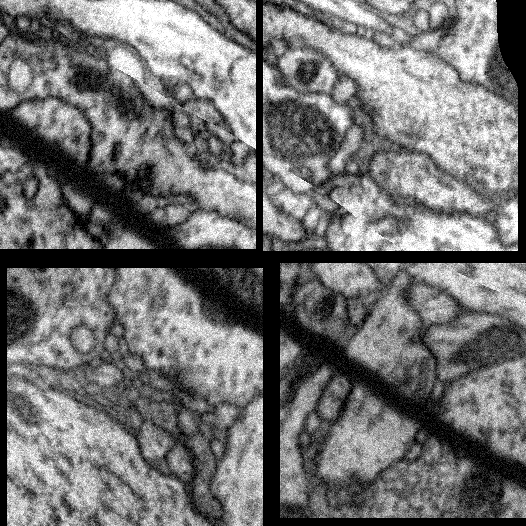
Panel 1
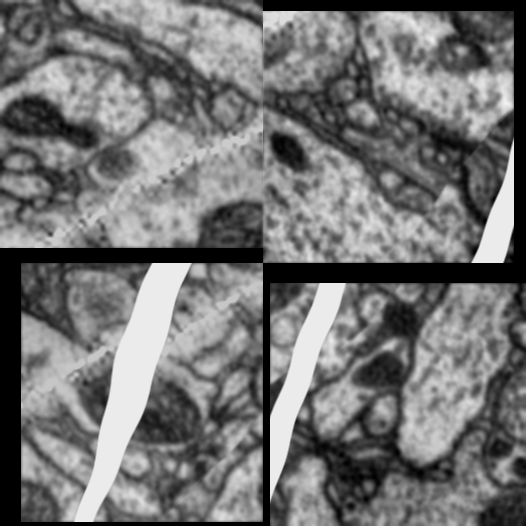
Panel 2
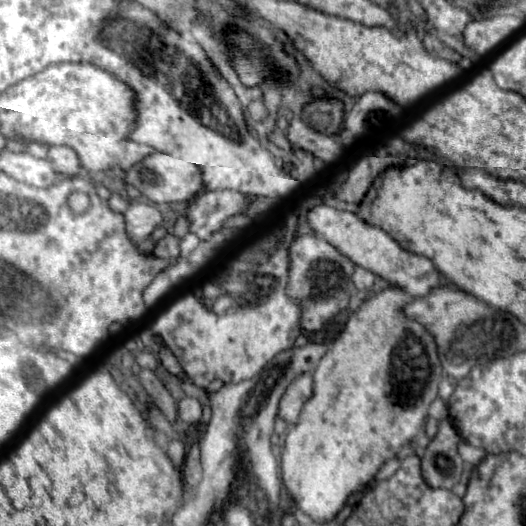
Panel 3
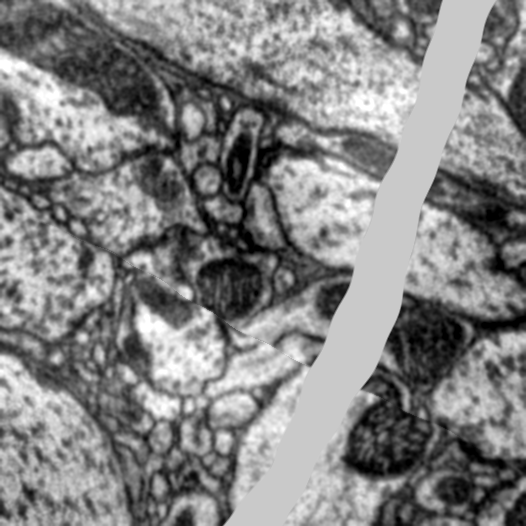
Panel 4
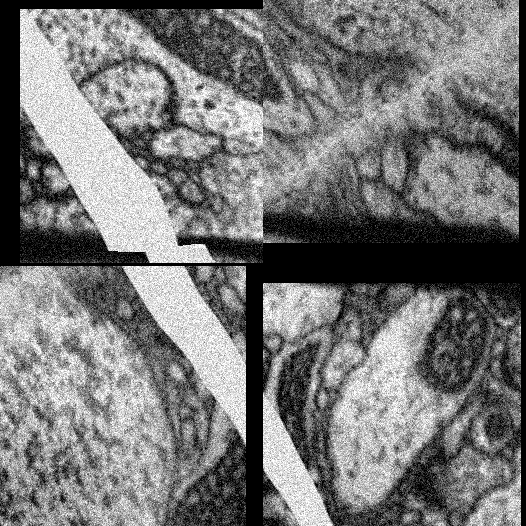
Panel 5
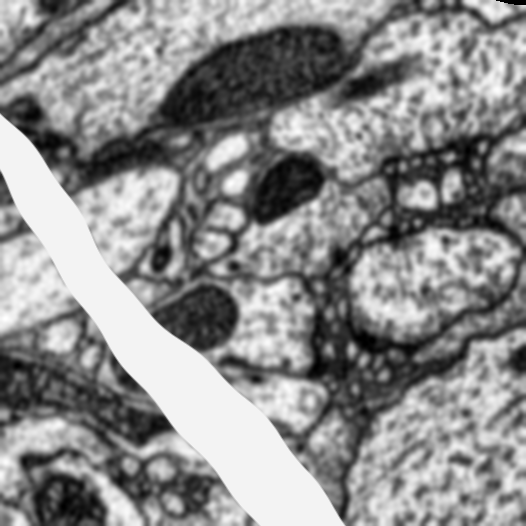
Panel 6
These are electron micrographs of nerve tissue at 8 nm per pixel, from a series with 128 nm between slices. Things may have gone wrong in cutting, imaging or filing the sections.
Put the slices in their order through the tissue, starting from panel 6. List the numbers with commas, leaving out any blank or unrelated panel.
6, 4, 5, 3, 1, 2

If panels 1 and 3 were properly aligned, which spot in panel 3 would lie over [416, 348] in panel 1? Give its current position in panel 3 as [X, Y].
[427, 328]

